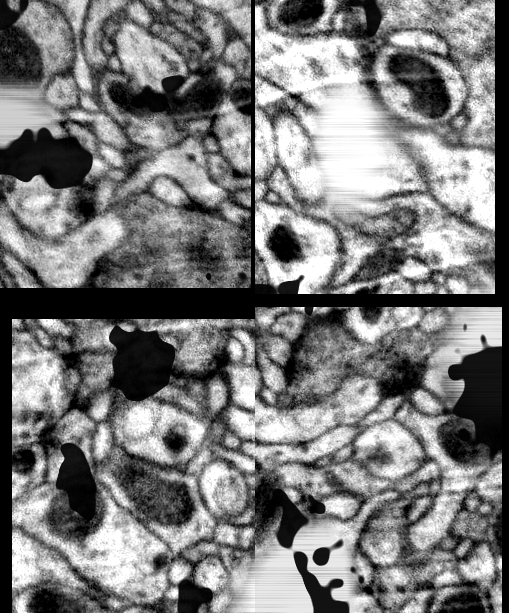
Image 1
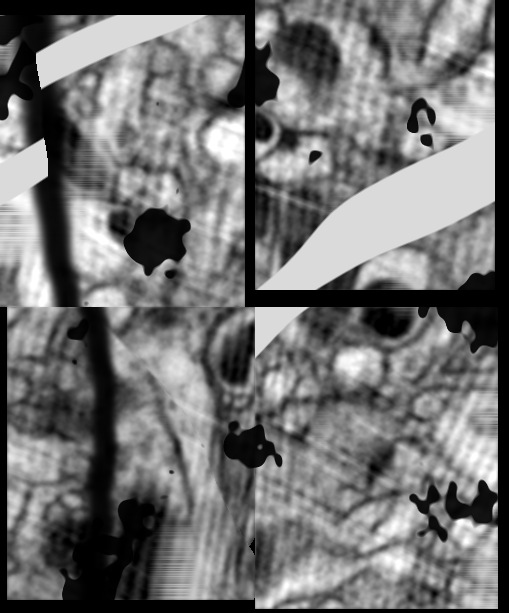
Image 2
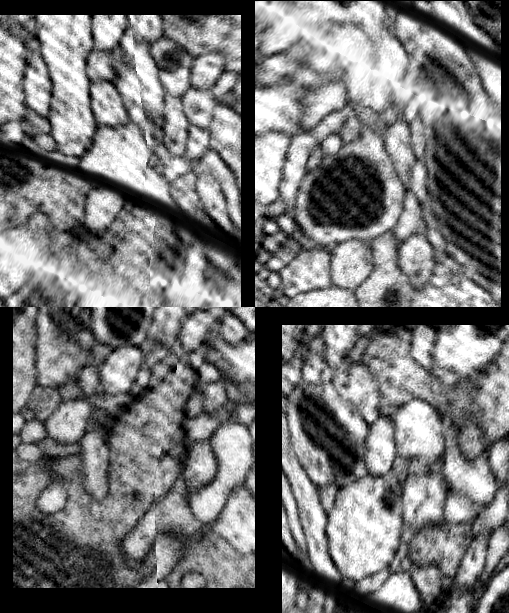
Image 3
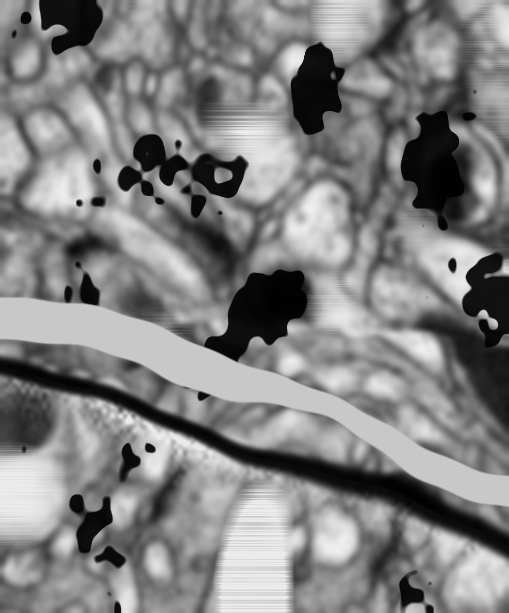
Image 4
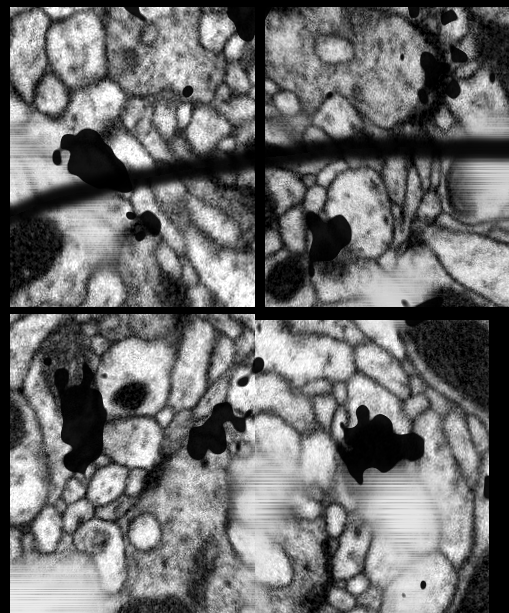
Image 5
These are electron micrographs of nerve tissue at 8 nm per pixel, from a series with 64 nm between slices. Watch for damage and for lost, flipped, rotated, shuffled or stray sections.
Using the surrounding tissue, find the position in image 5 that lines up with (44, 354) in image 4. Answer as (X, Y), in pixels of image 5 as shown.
(92, 323)

